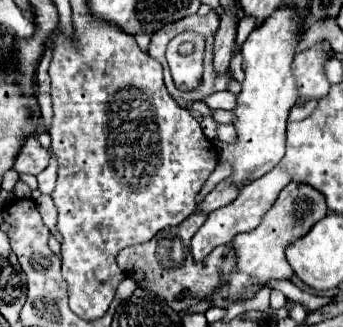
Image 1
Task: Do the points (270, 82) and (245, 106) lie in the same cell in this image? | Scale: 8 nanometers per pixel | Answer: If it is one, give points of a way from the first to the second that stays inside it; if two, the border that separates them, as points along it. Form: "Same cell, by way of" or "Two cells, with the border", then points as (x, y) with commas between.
Same cell, by way of (250, 112)

